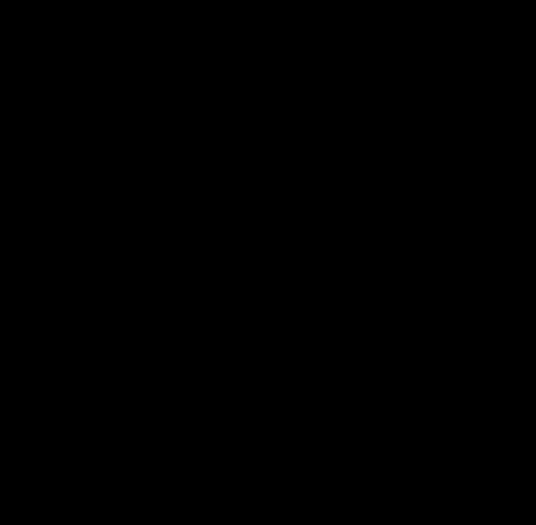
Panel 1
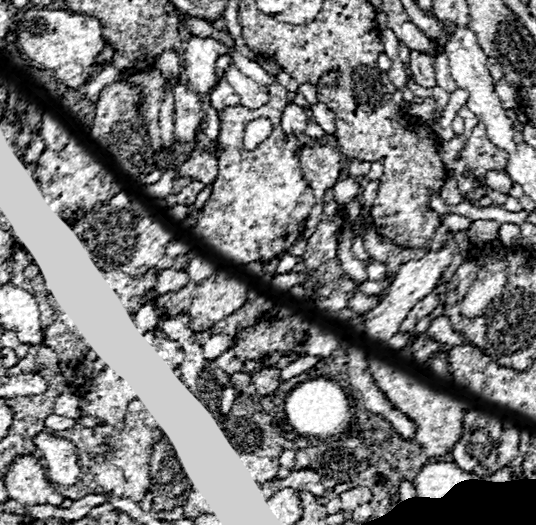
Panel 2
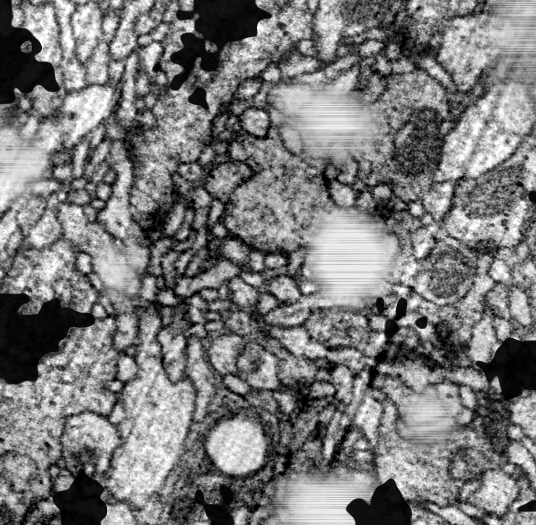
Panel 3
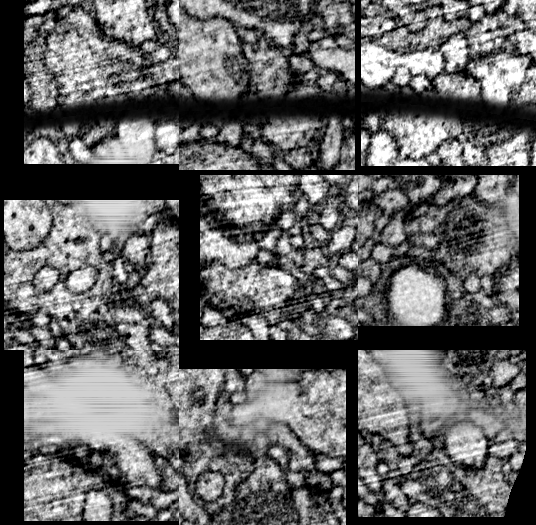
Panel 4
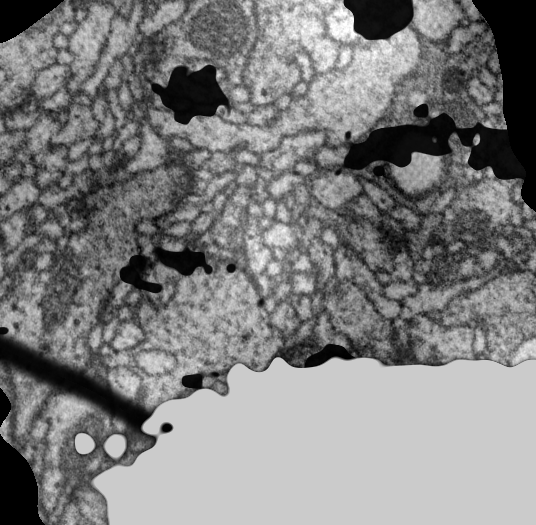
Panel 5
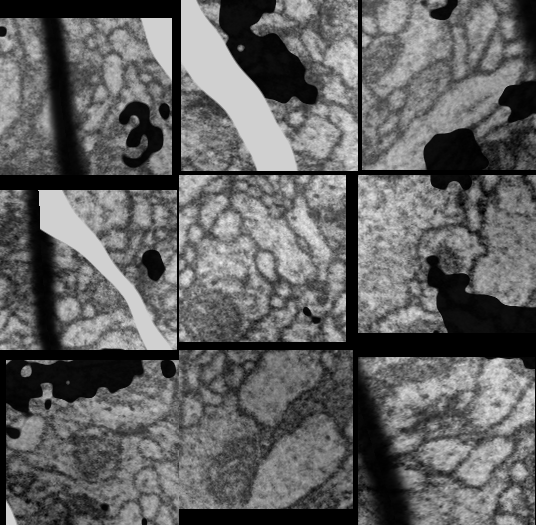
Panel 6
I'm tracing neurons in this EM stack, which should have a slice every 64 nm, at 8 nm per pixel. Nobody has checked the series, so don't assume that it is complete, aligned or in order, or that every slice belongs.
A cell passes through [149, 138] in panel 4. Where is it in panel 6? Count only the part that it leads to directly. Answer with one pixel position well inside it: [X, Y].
[443, 454]

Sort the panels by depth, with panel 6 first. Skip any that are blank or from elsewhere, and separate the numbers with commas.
6, 3, 5, 2, 4

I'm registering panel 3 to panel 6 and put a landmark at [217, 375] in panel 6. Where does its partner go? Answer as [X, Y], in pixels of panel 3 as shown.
[407, 45]

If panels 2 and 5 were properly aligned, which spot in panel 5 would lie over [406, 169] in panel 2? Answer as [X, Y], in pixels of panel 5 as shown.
[128, 195]

